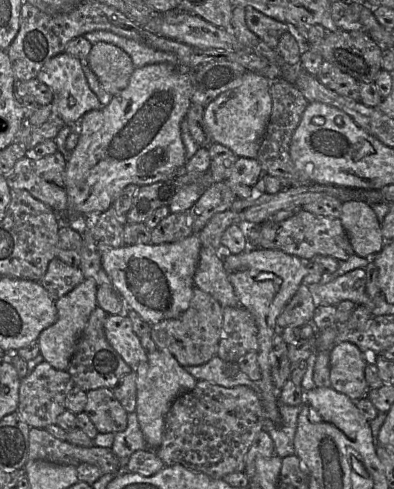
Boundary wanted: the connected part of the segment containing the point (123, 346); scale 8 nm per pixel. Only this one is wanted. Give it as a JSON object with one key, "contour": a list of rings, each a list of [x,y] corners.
{"contour":[[[126,314],[108,315],[104,331],[109,344],[133,370],[147,360],[148,352],[143,348]]]}

